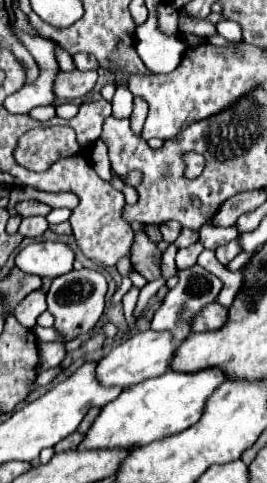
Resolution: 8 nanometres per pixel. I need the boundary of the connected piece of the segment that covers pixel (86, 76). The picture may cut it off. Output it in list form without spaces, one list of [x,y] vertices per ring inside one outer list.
[[[71,71],[71,73],[59,73],[55,81],[55,95],[59,99],[73,101],[77,97],[85,97],[97,83],[97,71]]]

